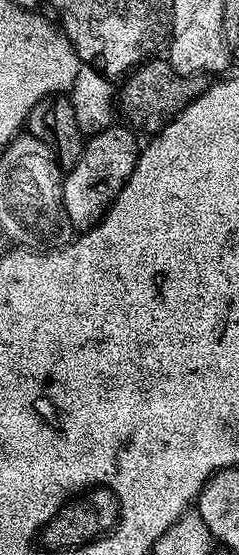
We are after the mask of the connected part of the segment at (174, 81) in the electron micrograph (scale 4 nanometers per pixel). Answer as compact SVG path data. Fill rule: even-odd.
M150 58L144 64L138 64L128 73L126 82L119 88L119 112L126 116L128 127L138 133L155 134L174 116L185 109L198 94L205 91L207 80L205 76L184 76L176 72L168 59Z

